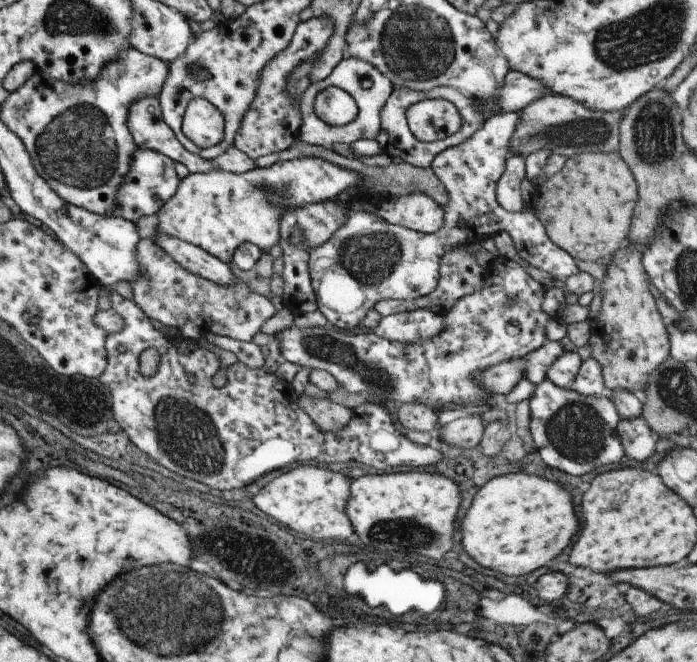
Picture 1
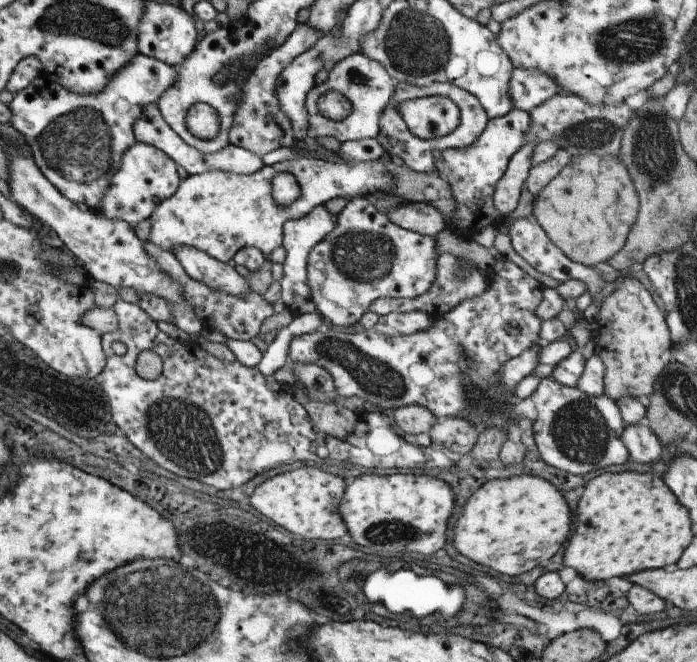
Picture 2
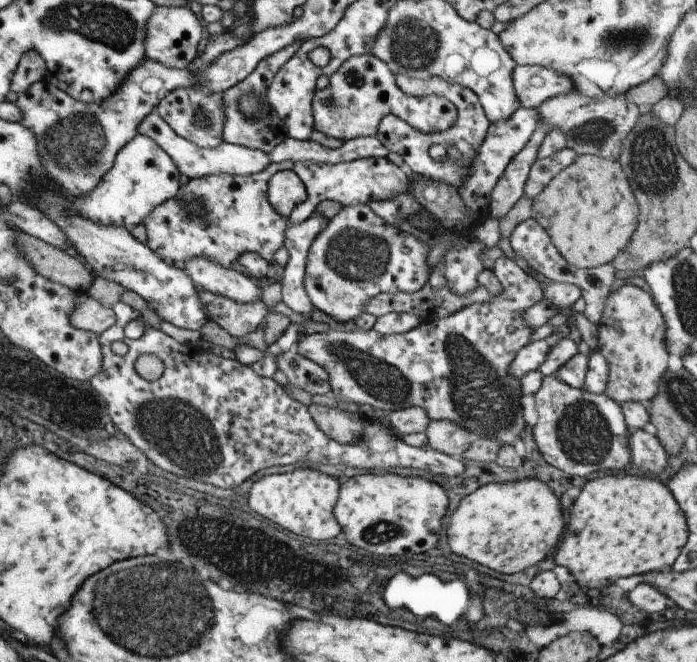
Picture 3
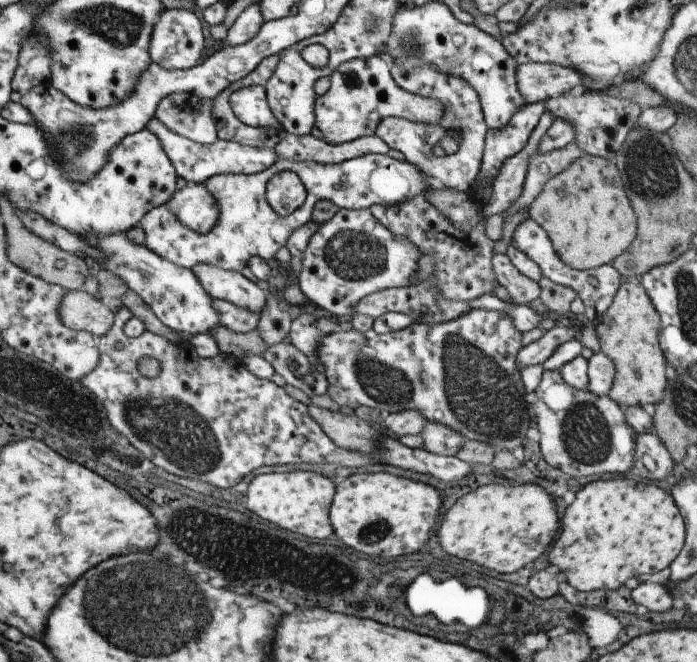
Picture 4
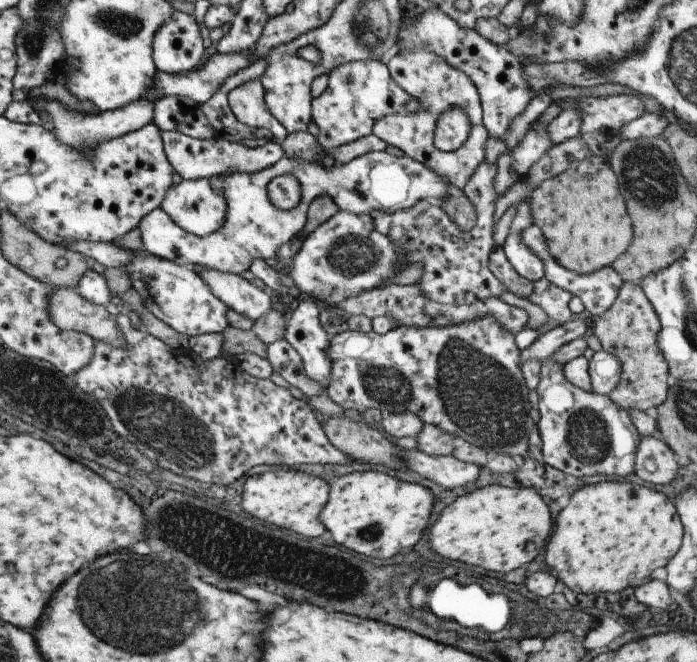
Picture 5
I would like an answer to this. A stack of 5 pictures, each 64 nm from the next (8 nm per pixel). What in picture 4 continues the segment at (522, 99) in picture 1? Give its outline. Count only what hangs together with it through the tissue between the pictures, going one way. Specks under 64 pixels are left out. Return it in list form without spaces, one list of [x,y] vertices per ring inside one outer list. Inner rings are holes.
[[[531,62],[517,66],[517,88],[525,98],[525,104],[535,104],[581,90],[583,76],[575,68]]]

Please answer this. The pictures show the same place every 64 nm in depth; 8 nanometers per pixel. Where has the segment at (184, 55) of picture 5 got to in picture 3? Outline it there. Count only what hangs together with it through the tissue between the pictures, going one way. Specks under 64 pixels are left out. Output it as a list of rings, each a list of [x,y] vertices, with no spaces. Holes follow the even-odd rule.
[[[155,8],[153,16],[145,24],[145,58],[159,62],[173,70],[185,70],[197,58],[197,44],[201,40],[201,24],[197,16],[187,8]]]

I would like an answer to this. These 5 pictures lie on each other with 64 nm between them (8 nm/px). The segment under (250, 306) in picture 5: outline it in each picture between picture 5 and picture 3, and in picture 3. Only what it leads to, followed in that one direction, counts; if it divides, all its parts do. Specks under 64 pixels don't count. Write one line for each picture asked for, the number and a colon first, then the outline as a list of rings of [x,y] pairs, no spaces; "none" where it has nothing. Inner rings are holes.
3: [[[193,258],[183,264],[183,270],[203,292],[229,298],[237,304],[261,302],[261,290],[255,286],[255,280],[233,268],[223,268],[207,258]]]
4: [[[195,264],[193,274],[213,300],[225,300],[241,310],[261,314],[267,304],[267,292],[259,290],[253,282],[237,272],[227,272],[217,266]]]

